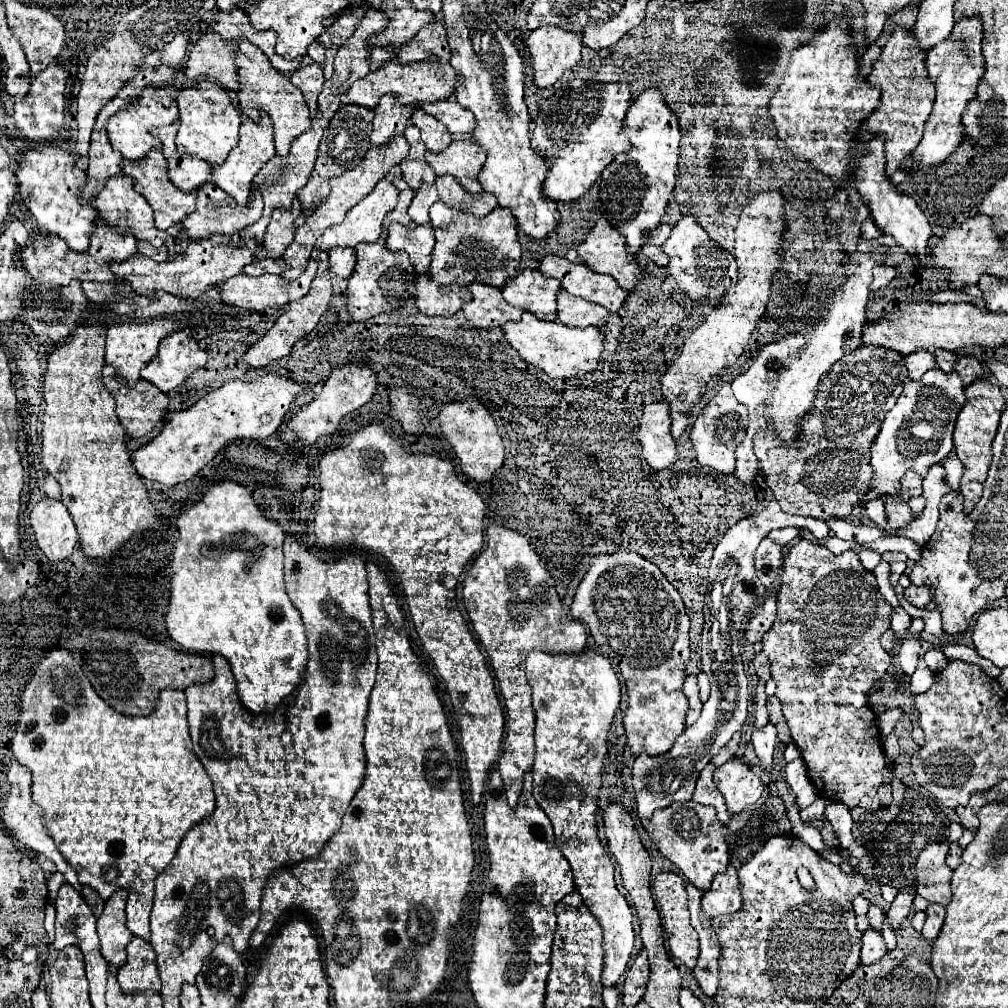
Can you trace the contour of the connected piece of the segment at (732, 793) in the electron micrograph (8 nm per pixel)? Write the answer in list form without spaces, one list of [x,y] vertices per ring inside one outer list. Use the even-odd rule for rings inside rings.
[[[730,759],[714,771],[714,785],[724,795],[732,815],[756,803],[764,791],[764,783],[738,759]]]

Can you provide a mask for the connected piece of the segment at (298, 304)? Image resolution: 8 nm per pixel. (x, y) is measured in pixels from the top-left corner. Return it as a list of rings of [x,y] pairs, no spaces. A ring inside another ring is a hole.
[[[318,257],[318,273],[316,273],[316,277],[312,281],[312,287],[310,287],[308,295],[304,295],[298,301],[288,303],[288,307],[282,311],[282,315],[274,321],[272,329],[266,335],[262,335],[260,341],[256,341],[240,359],[246,361],[246,363],[250,363],[252,367],[266,367],[272,361],[276,361],[280,357],[286,357],[292,351],[294,343],[300,337],[304,337],[306,333],[310,333],[318,325],[320,315],[328,309],[330,297],[332,297],[332,285],[330,285],[330,275],[328,275],[328,267],[326,267],[326,259]]]

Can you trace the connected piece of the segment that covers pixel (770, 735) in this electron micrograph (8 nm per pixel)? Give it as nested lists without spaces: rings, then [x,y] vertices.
[[[768,721],[762,729],[754,729],[752,745],[756,749],[758,759],[764,763],[764,767],[770,767],[774,759],[774,747],[776,747],[776,727]]]

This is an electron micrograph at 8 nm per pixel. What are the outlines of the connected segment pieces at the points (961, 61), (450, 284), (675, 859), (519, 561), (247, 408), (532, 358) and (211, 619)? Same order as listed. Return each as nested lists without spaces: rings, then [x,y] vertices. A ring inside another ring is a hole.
[[[964,17],[952,29],[952,35],[942,43],[934,45],[926,55],[928,77],[936,85],[936,101],[932,113],[924,125],[924,137],[920,145],[914,149],[914,157],[918,159],[920,169],[936,167],[948,155],[956,151],[962,141],[962,113],[968,101],[974,97],[978,81],[984,73],[984,57],[981,51],[983,26],[980,17]]]
[[[438,201],[430,207],[430,221],[436,233],[436,245],[430,263],[430,281],[424,281],[422,275],[414,277],[416,307],[424,315],[450,317],[460,311],[462,305],[470,299],[468,285],[472,285],[474,281],[502,287],[518,273],[522,251],[516,235],[518,221],[510,209],[496,207],[486,217],[478,219],[472,213],[446,207]]]
[[[692,799],[678,801],[670,807],[654,811],[650,819],[642,821],[642,827],[660,849],[660,853],[668,857],[674,865],[678,865],[686,879],[694,883],[700,891],[706,891],[714,875],[722,873],[722,869],[728,867],[728,847],[730,839],[734,839],[734,833],[716,817],[714,807],[700,805]]]
[[[498,523],[486,529],[486,545],[468,569],[464,579],[464,605],[468,609],[472,627],[490,657],[504,697],[508,721],[498,771],[504,781],[508,805],[514,809],[522,791],[522,777],[526,771],[530,771],[535,757],[536,717],[531,687],[524,673],[524,659],[532,649],[540,649],[544,653],[584,651],[586,627],[566,613],[556,591],[556,581],[532,543],[522,533]]]
[[[266,377],[256,383],[226,383],[196,405],[174,413],[156,439],[132,453],[134,467],[144,479],[158,481],[166,487],[186,483],[208,465],[222,447],[236,439],[266,439],[274,435],[294,397],[296,395],[284,395],[284,379],[272,383],[272,391]]]
[[[524,311],[518,323],[502,325],[502,331],[508,345],[512,345],[526,363],[532,363],[554,378],[582,377],[597,367],[600,353],[604,351],[604,335],[600,329],[594,329],[594,325],[582,329],[566,327],[558,321],[542,321],[530,311]]]
[[[226,479],[210,485],[200,501],[182,511],[174,521],[174,531],[168,577],[170,591],[164,619],[170,639],[190,653],[224,655],[236,677],[240,701],[252,713],[276,709],[284,697],[302,683],[308,661],[304,625],[284,589],[282,527],[260,511],[254,495],[244,485]]]

